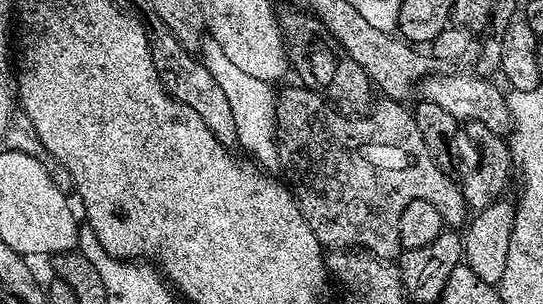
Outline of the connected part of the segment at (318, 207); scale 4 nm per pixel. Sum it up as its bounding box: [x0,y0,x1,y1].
[276,84,467,259]

